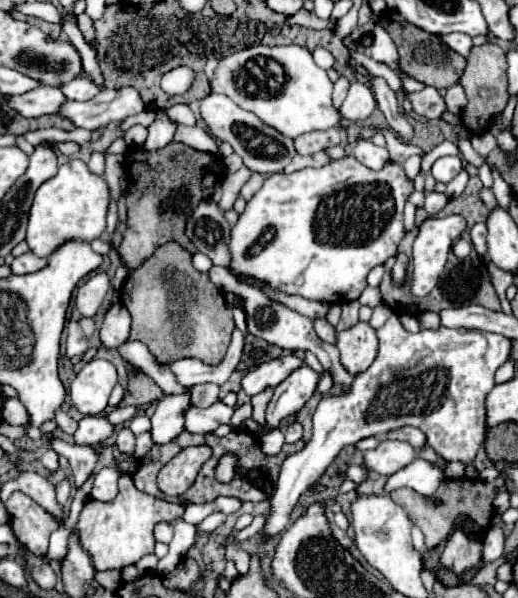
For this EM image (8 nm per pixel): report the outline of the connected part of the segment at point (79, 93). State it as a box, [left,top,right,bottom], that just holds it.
[62,77,98,101]

